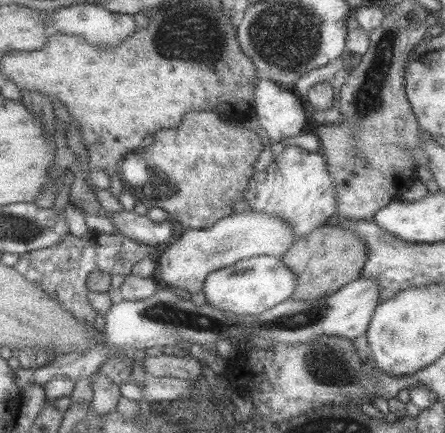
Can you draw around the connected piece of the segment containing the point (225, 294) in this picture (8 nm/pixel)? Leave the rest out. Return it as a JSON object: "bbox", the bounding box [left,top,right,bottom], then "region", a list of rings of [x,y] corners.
{"bbox":[202,256,295,315],"region":[[[255,256],[241,259],[223,269],[210,271],[204,277],[202,291],[206,303],[212,308],[234,313],[234,315],[253,315],[264,312],[289,298],[295,282],[295,276],[285,267],[281,258]]]}

